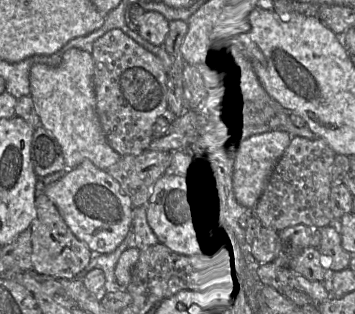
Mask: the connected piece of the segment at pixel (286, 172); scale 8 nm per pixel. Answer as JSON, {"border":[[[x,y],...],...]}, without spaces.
{"border":[[[295,136],[276,163],[265,189],[254,207],[261,224],[276,232],[296,225],[321,229],[333,224],[330,209],[332,166],[336,153],[322,139]]]}

